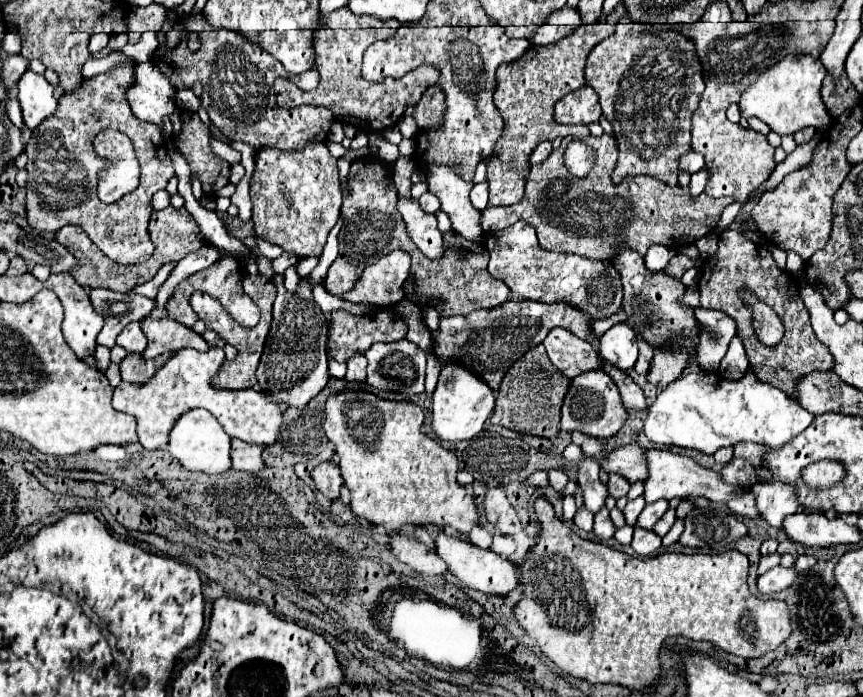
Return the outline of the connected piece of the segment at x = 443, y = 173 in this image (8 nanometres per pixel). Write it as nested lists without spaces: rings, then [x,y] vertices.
[[[430,166],[426,176],[430,178],[430,192],[438,196],[442,210],[450,216],[452,230],[470,242],[478,242],[484,236],[480,224],[482,212],[476,210],[468,198],[472,184],[462,182],[462,178],[446,170],[446,166]]]

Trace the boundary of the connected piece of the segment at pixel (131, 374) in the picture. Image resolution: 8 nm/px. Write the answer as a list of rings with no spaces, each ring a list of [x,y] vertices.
[[[166,352],[164,356],[158,356],[156,360],[144,360],[140,354],[128,354],[120,362],[122,380],[138,382],[138,384],[146,382],[146,378],[150,378],[154,374],[154,370],[164,362],[164,358],[170,358],[170,352]]]

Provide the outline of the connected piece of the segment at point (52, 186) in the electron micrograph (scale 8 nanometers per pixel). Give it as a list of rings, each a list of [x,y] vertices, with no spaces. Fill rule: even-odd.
[[[114,68],[106,74],[84,80],[72,94],[58,98],[54,118],[46,118],[26,146],[28,154],[28,180],[26,180],[26,212],[28,222],[38,232],[58,232],[62,226],[80,226],[90,240],[118,264],[140,264],[154,254],[154,244],[148,236],[148,220],[152,216],[154,192],[166,188],[174,174],[172,162],[166,158],[166,142],[160,130],[138,120],[126,98],[124,90],[132,84],[132,68]],[[102,128],[118,129],[134,140],[136,158],[140,162],[140,184],[134,192],[122,196],[112,204],[104,204],[96,196],[98,174],[108,164],[94,152],[94,138]]]

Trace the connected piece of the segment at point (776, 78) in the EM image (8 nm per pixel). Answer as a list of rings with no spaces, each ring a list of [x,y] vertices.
[[[786,56],[782,62],[776,62],[772,68],[760,74],[760,78],[742,94],[740,112],[742,118],[758,116],[764,120],[774,132],[794,134],[806,126],[814,126],[820,132],[826,132],[832,116],[820,98],[822,80],[826,76],[826,68],[820,60],[812,56]]]

